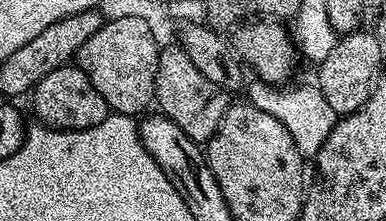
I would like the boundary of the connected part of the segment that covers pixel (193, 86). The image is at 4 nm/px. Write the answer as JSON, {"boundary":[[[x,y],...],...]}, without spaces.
{"boundary":[[[179,43],[165,44],[160,50],[158,75],[156,76],[155,104],[159,112],[170,118],[191,141],[207,143],[218,131],[230,104],[229,94],[218,83],[210,83],[186,55],[184,46]]]}

